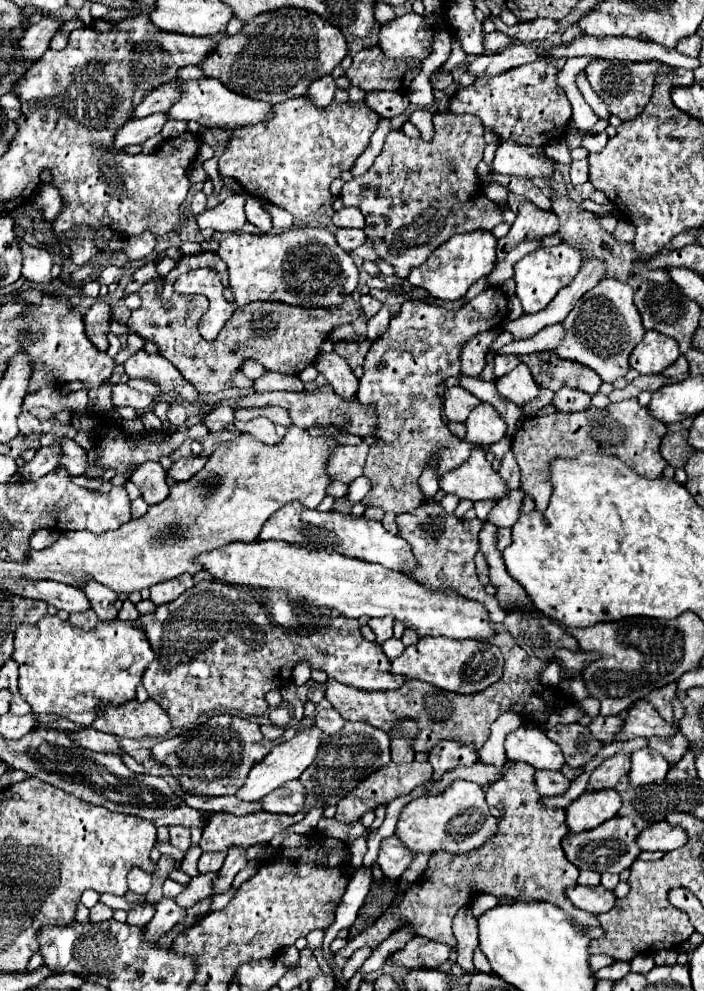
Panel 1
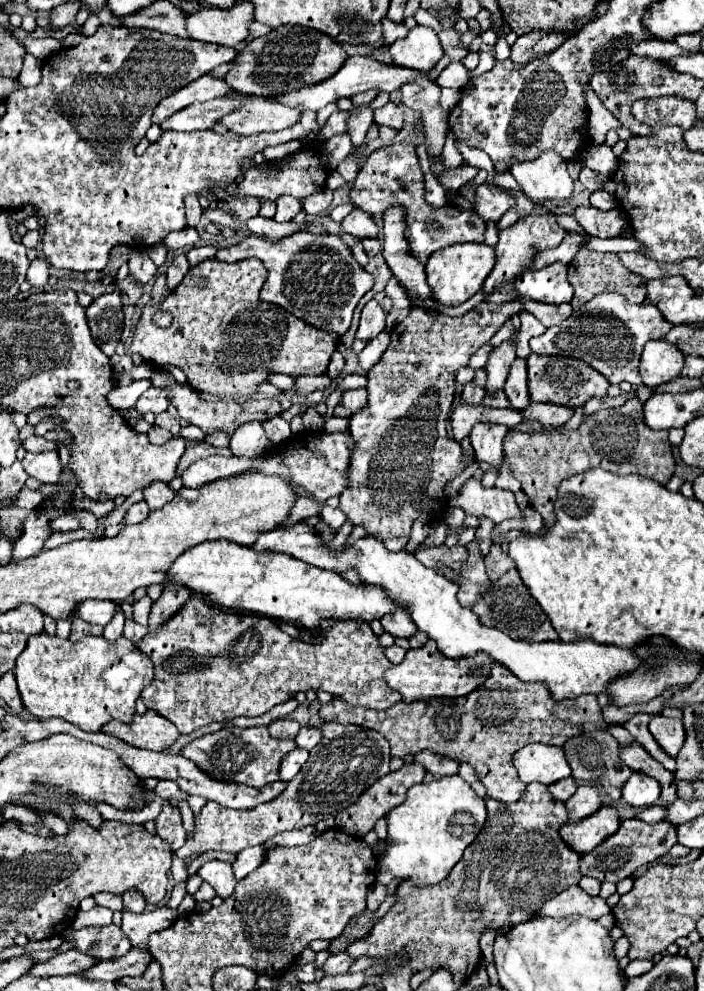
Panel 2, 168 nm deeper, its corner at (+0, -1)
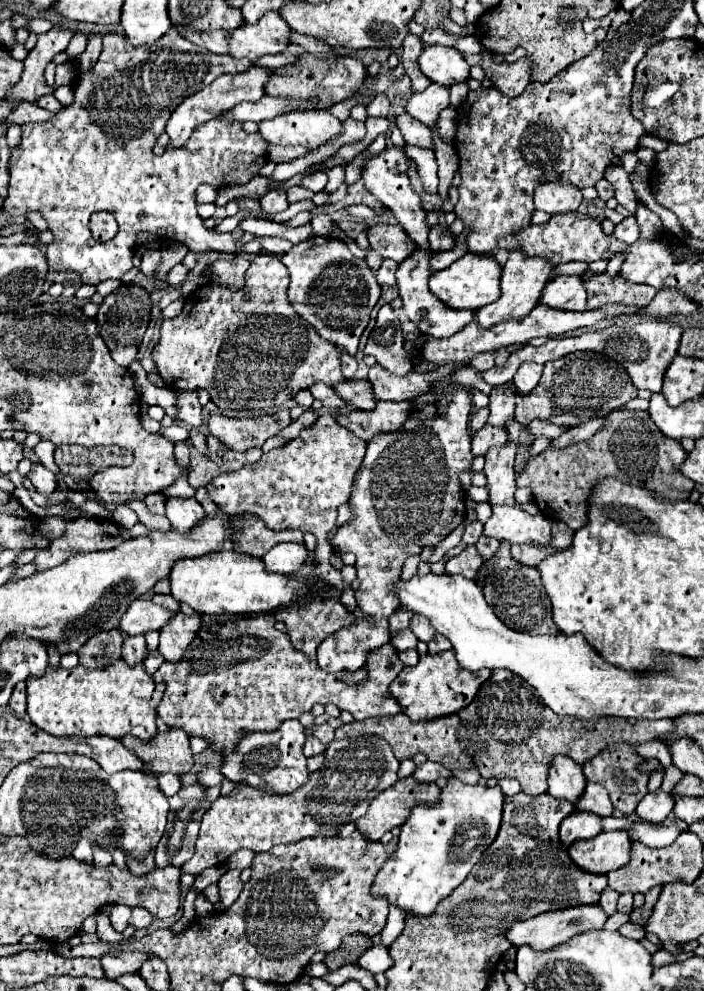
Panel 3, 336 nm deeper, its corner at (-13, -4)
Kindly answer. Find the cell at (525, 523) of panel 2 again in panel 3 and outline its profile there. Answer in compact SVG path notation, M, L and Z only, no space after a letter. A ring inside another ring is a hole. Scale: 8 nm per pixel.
M502 542L492 560L484 560L484 598L494 608L496 616L516 632L526 634L558 634L552 620L550 598L542 586L538 568L522 566L510 554L510 544ZM490 570L490 572L488 572Z

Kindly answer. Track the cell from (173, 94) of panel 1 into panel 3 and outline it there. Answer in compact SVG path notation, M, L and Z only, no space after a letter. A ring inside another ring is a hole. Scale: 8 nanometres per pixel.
M252 66L248 72L244 74L224 74L218 76L212 84L208 84L206 88L202 88L200 92L192 94L190 98L186 98L170 116L170 120L166 122L166 134L170 136L170 146L172 148L184 148L190 134L204 122L220 116L222 112L232 110L234 106L242 104L242 102L258 102L264 94L266 94L266 84L272 78L274 70L270 68L262 68L262 66Z

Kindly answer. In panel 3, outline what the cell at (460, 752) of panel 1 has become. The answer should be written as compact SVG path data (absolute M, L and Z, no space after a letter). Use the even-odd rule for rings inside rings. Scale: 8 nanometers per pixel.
M428 760L422 766L416 766L416 770L414 770L412 776L414 776L416 782L430 784L430 782L436 782L438 778L452 778L452 772L448 768L444 768L442 764Z

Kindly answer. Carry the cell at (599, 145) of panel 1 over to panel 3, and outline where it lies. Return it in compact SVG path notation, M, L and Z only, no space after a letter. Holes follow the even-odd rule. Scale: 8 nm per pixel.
M610 166L606 170L606 176L604 178L612 184L614 196L618 200L618 204L622 204L626 210L634 212L636 210L636 204L638 204L638 198L634 194L632 182L630 182L630 176L626 174L626 170L622 166Z

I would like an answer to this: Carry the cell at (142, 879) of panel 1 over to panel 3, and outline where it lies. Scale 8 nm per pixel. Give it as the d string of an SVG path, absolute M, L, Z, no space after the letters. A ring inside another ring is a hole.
M134 908L132 910L132 918L130 918L130 926L134 926L136 930L146 930L150 924L152 924L152 916L150 912L142 910L142 908Z

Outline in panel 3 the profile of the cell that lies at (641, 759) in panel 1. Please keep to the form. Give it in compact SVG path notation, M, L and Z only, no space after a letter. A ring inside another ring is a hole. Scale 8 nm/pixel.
M658 790L658 792L652 792L652 794L644 796L644 800L636 808L636 816L640 820L660 824L660 822L666 820L666 816L672 812L672 808L674 808L672 796L666 796L664 792Z

